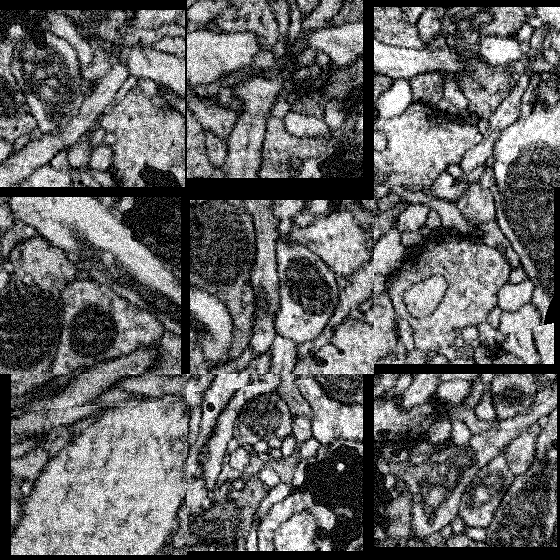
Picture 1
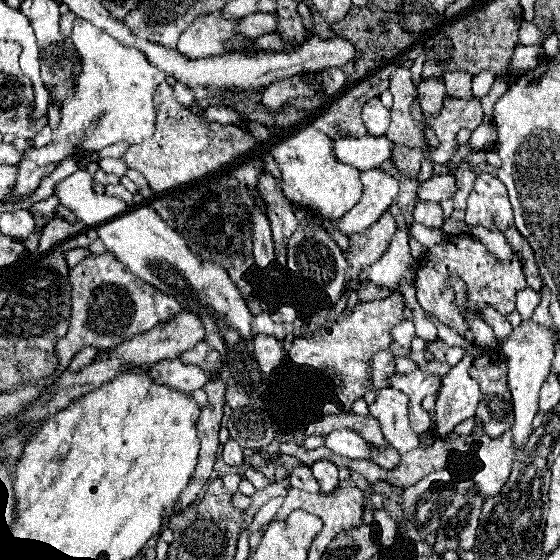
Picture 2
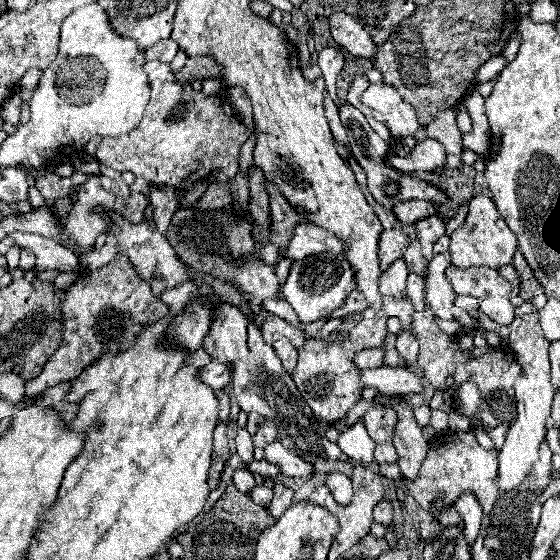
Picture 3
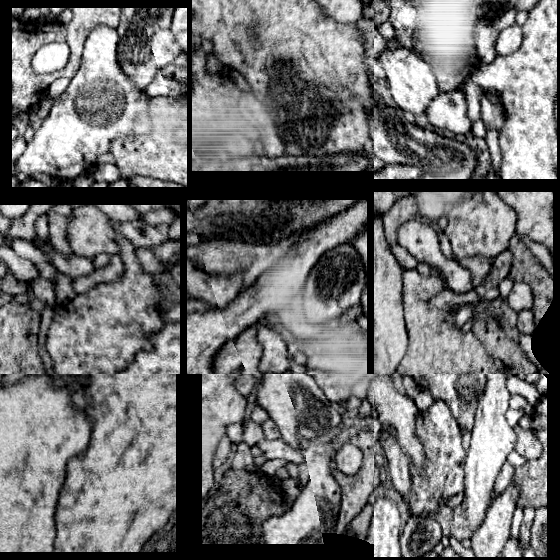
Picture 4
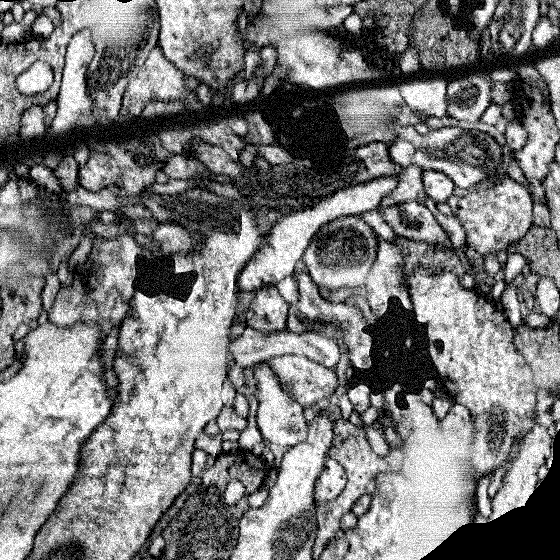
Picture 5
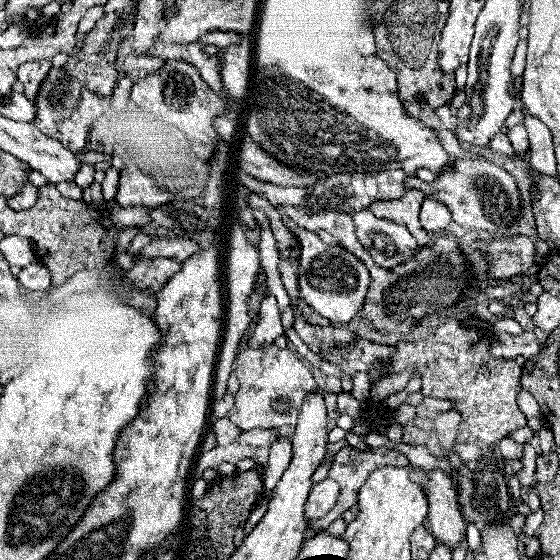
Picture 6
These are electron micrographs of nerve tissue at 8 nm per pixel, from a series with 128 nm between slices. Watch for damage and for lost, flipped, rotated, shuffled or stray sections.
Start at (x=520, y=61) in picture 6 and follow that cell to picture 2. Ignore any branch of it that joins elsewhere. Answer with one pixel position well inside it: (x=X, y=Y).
(x=482, y=84)

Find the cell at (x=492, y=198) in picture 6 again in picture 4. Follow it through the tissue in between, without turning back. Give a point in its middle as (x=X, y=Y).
(x=393, y=139)

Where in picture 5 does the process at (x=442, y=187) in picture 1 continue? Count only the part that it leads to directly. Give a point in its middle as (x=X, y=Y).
(x=284, y=247)

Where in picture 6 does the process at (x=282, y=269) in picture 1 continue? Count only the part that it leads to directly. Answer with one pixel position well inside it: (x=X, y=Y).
(x=333, y=283)

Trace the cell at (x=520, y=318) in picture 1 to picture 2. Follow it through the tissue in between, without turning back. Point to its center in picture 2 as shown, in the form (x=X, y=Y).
(x=529, y=354)

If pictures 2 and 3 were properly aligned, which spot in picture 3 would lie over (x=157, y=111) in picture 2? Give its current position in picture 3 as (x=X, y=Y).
(x=149, y=91)

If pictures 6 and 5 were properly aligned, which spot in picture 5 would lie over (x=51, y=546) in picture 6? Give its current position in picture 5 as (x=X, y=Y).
(x=29, y=545)

